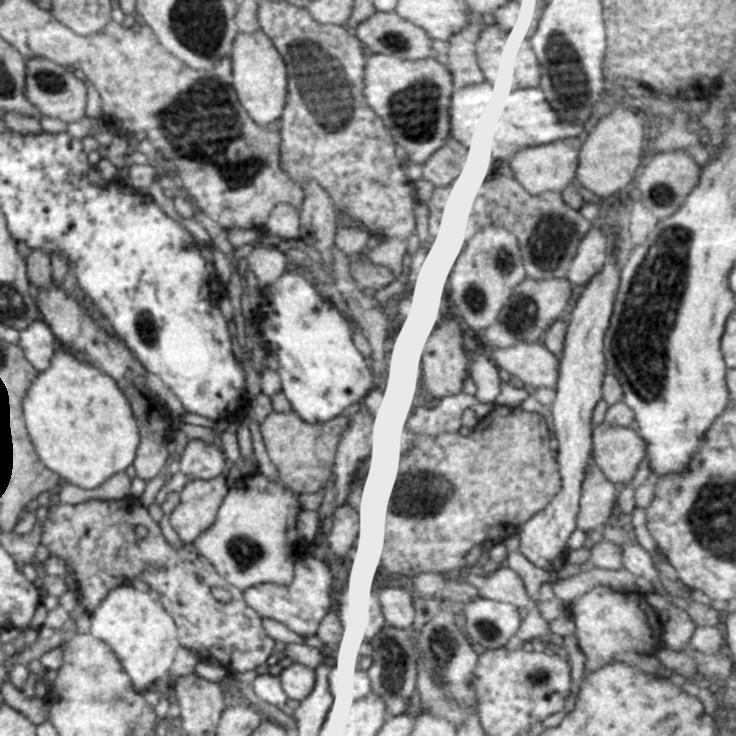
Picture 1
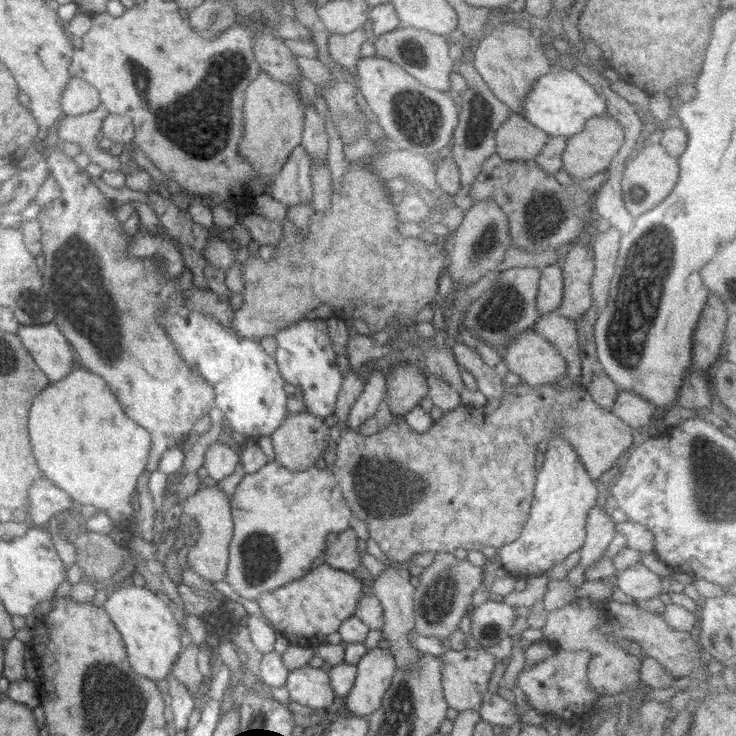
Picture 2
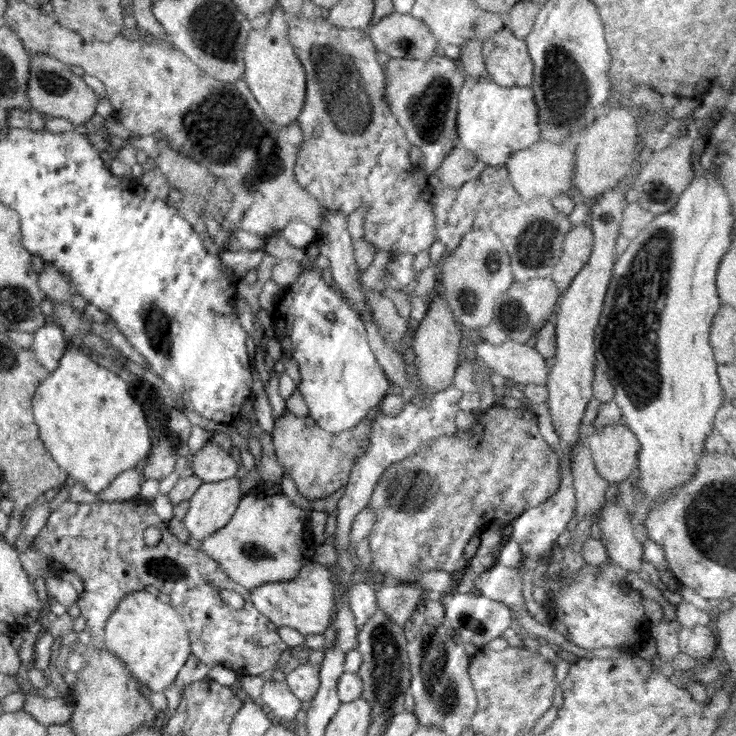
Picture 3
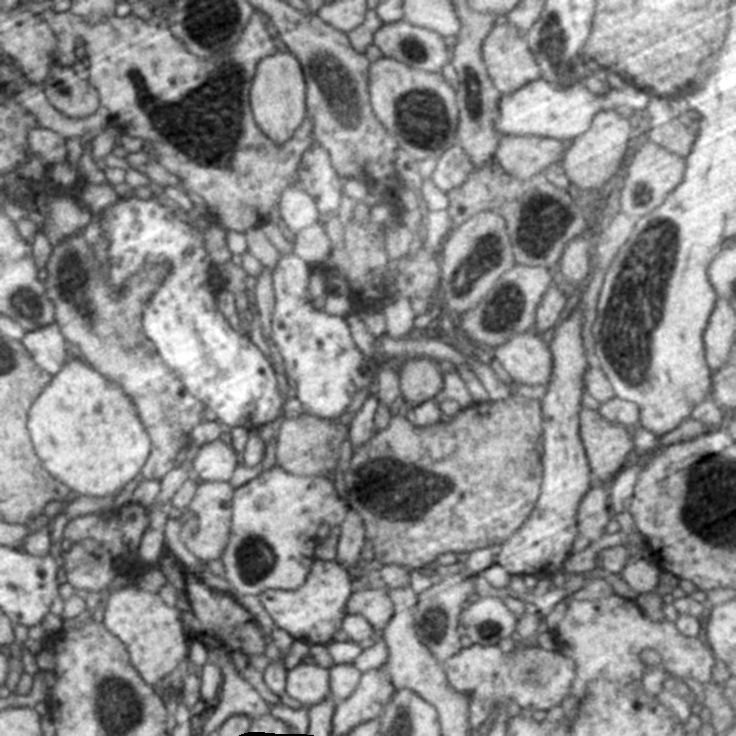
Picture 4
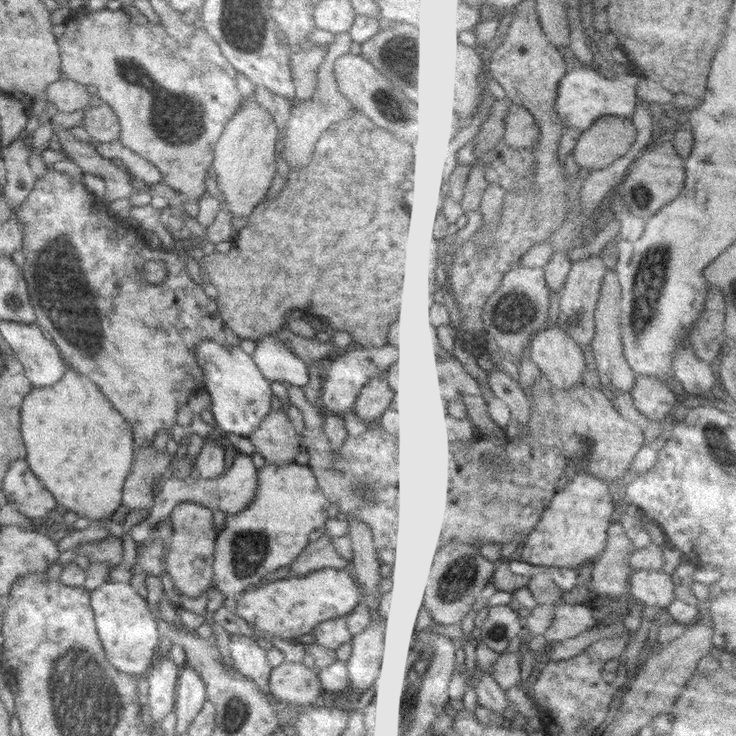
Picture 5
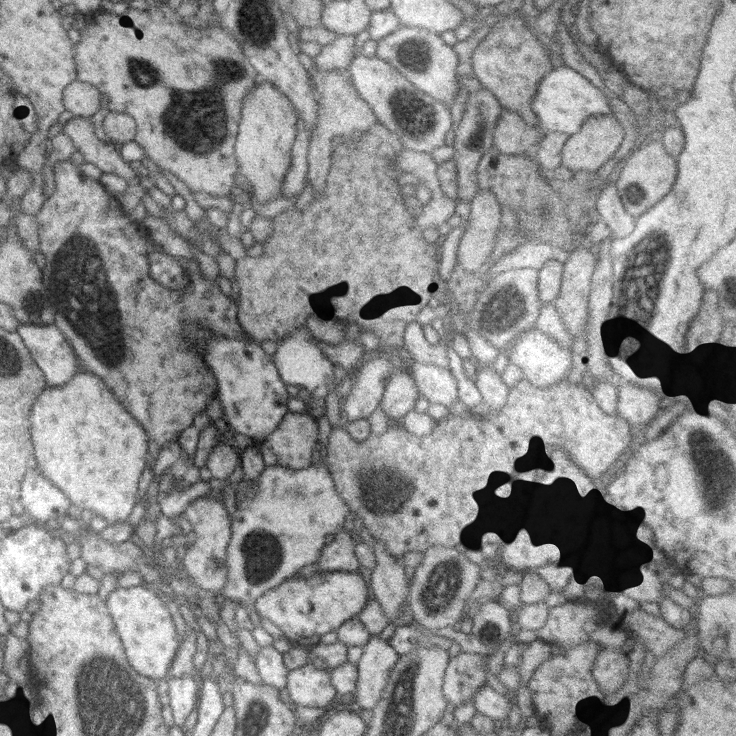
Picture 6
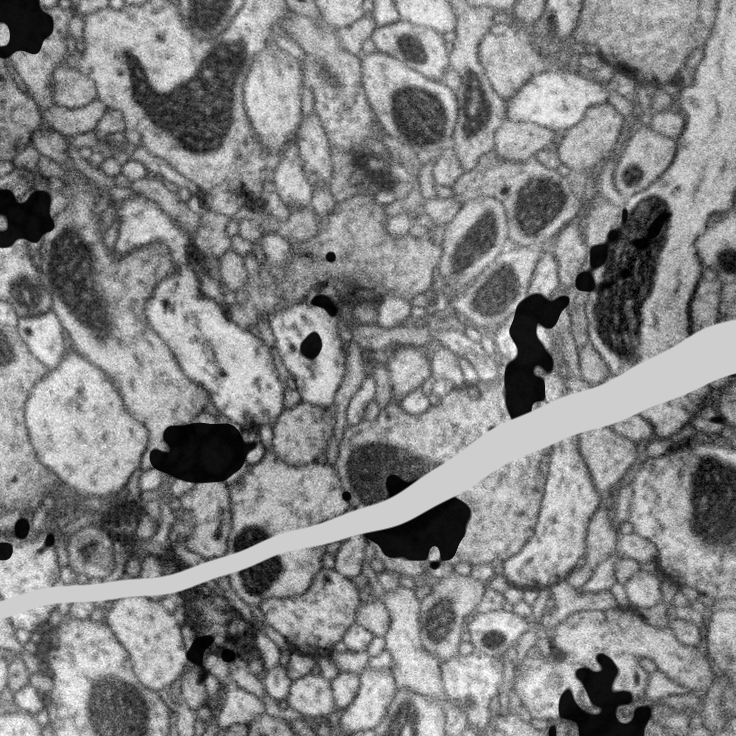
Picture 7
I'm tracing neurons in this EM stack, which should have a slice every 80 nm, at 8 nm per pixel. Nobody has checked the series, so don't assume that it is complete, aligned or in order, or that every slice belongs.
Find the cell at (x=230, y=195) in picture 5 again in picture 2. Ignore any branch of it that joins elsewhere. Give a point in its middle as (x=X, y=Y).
(x=274, y=123)

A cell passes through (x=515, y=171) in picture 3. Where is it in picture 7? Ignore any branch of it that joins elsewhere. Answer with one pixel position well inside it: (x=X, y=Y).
(x=519, y=142)

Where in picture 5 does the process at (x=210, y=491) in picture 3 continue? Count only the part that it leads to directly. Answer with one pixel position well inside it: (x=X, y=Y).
(x=190, y=557)

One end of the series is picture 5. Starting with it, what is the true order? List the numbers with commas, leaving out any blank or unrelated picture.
5, 6, 2, 7, 4, 1, 3

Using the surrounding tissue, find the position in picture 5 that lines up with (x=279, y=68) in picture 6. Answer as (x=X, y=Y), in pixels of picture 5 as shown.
(x=266, y=66)

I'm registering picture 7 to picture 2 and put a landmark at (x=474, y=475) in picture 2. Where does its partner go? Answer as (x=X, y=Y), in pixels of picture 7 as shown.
(x=479, y=491)

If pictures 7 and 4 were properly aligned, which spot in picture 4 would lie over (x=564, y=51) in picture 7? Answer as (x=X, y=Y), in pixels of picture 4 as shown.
(x=566, y=56)

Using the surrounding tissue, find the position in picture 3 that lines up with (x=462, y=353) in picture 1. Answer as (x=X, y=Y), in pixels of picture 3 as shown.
(x=451, y=350)

